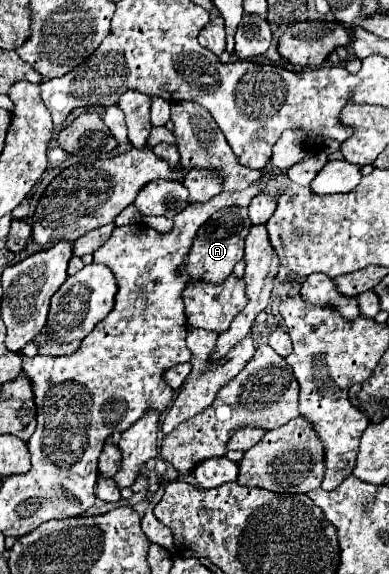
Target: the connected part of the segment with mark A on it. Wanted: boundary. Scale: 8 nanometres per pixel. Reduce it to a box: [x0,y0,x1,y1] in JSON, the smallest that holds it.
[179,208,251,282]

